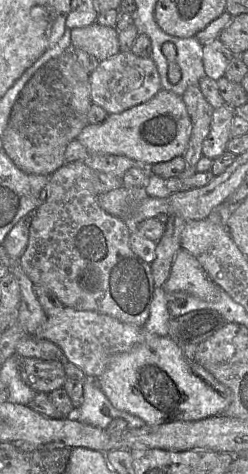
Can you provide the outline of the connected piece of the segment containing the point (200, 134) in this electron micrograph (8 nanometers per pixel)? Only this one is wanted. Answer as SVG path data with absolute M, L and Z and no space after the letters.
M199 84L189 86L183 93L182 99L192 122L190 139L183 155L185 169L178 176L185 179L197 172L196 165L203 156L202 144L209 134L214 108L203 96Z

